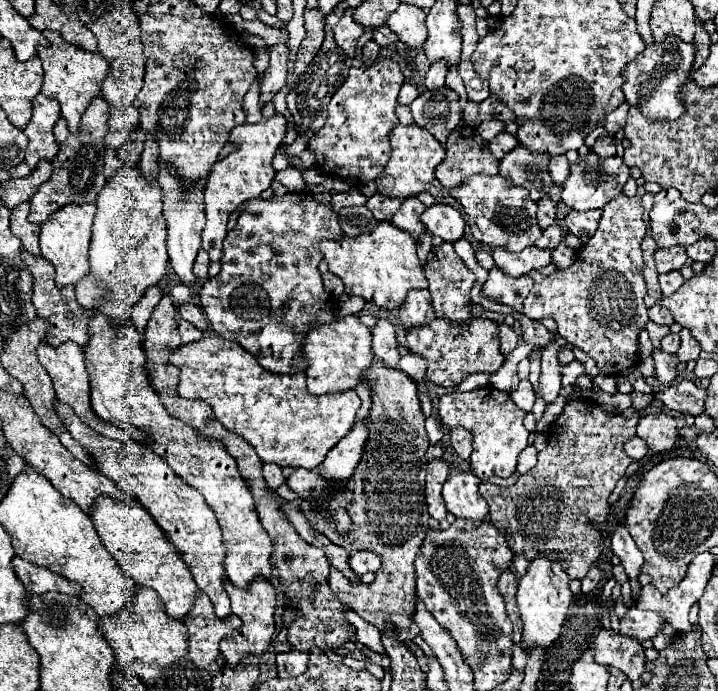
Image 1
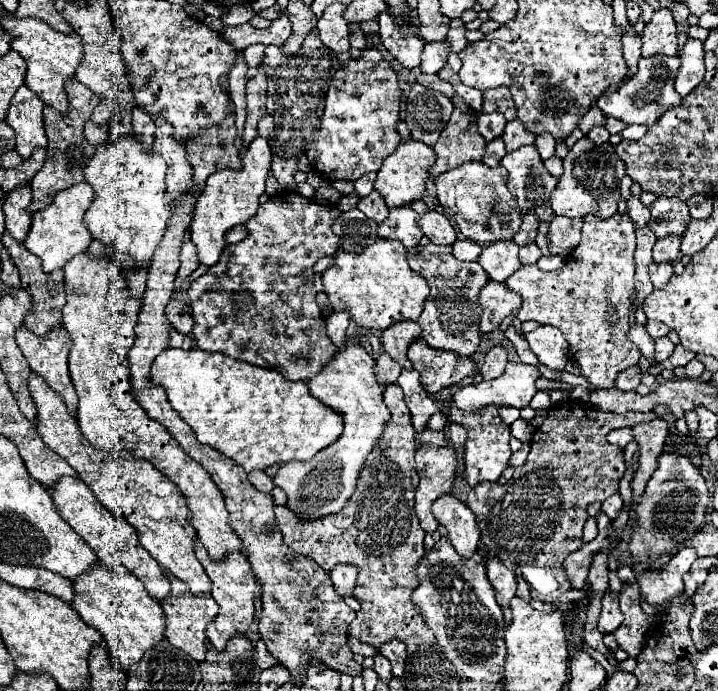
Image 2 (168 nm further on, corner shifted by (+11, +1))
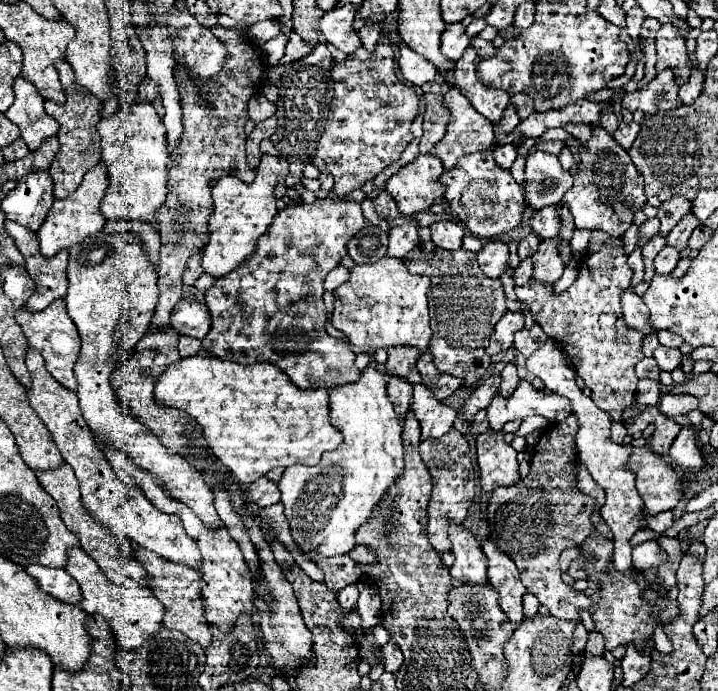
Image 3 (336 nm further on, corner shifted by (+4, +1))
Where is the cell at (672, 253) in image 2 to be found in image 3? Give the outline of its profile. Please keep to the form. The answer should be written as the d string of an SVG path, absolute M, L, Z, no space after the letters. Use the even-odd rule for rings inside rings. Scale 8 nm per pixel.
M688 212L688 214L672 228L672 232L670 232L670 236L666 238L666 242L682 252L684 248L688 248L688 238L690 238L692 230L694 230L698 224L700 224L700 220L696 220L696 216L694 216L692 212Z

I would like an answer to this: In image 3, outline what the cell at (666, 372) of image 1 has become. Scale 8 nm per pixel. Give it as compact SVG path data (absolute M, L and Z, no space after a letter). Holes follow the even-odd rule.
M628 288L622 296L622 316L630 328L640 330L642 334L654 332L652 328L648 328L648 308L632 288Z

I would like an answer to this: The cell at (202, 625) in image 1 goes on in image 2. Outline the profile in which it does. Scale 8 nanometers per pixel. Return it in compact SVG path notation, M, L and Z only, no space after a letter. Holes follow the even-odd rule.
M167 572L167 578L171 580L171 598L167 598L165 602L161 602L163 612L167 616L167 630L165 630L165 638L169 640L169 644L173 644L175 648L183 650L185 654L189 654L193 660L201 662L205 660L205 644L207 644L207 636L205 636L205 628L215 620L219 606L215 604L215 600L207 594L207 596L197 596L191 594L189 588L179 580L173 578L171 572Z

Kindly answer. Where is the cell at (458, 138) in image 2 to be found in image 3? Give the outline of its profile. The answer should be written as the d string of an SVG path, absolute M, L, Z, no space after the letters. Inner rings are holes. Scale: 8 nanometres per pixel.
M450 88L450 92L444 96L444 106L450 110L450 120L448 120L446 136L436 144L436 156L442 160L444 168L450 170L460 156L472 154L472 152L484 152L492 148L494 130L492 130L492 124L488 124L488 120L472 108L468 98L458 88Z

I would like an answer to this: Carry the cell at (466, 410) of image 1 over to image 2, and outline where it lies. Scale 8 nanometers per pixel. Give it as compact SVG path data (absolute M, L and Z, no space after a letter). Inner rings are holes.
M449 404L443 410L449 422L459 422L467 430L463 460L465 460L465 480L469 486L475 486L479 482L497 482L497 478L509 464L511 428L507 424L503 424L497 410L499 410L497 406L489 406L489 408L483 408L477 412L465 412L465 410L459 410L455 404Z

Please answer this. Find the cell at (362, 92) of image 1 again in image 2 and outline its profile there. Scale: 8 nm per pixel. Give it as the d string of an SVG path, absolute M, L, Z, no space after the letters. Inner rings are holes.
M363 50L360 58L342 64L331 88L325 96L325 108L319 128L319 138L307 148L311 166L325 174L327 180L357 180L367 172L377 172L381 162L399 144L397 120L399 120L401 90L397 84L397 72L375 50Z

